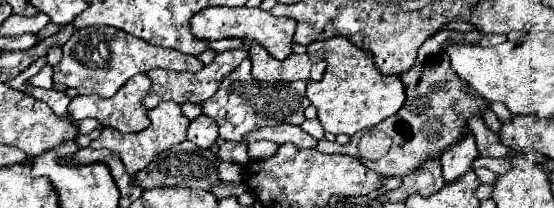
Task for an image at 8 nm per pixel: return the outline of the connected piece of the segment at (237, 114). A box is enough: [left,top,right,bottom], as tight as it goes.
[203,59,311,143]

